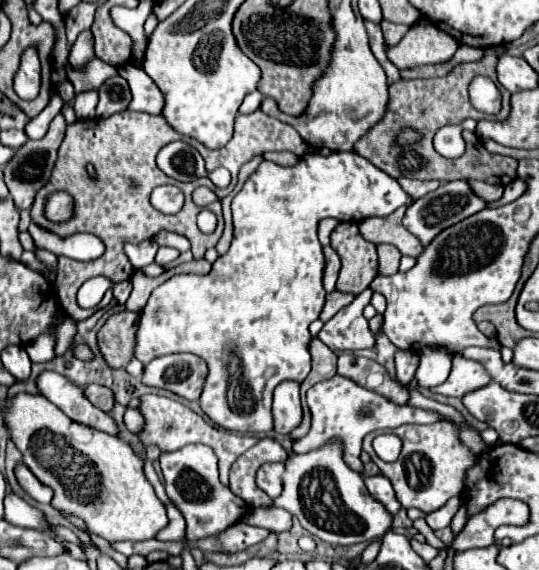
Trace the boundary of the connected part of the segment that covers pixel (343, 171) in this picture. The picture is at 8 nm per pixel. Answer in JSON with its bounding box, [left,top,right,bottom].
[136,152,414,432]

